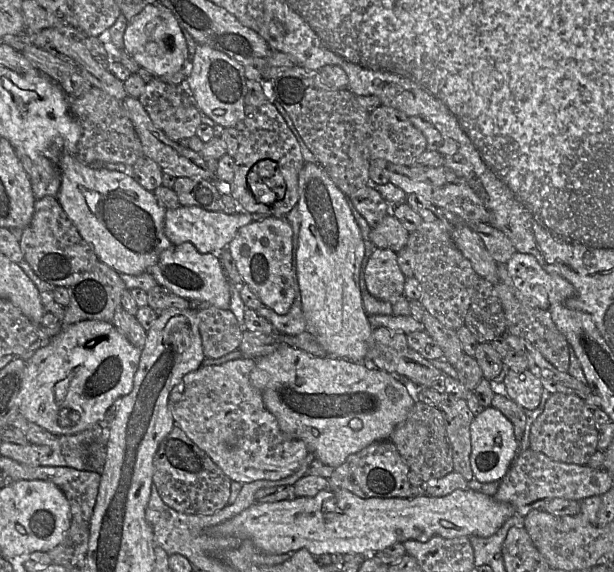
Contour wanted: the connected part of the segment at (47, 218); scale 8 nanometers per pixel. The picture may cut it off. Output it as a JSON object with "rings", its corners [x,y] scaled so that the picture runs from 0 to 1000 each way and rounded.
{"rings":[[[73,343],[57,351],[52,385],[49,392],[37,400],[31,425],[41,456],[44,456],[57,479],[86,500],[117,500],[161,456],[150,432],[134,416],[121,390],[103,367],[94,346],[86,343]]]}

